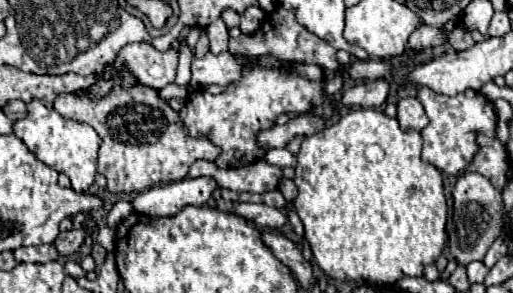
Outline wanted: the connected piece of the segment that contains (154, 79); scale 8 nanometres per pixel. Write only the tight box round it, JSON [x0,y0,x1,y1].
[116,43,178,89]

